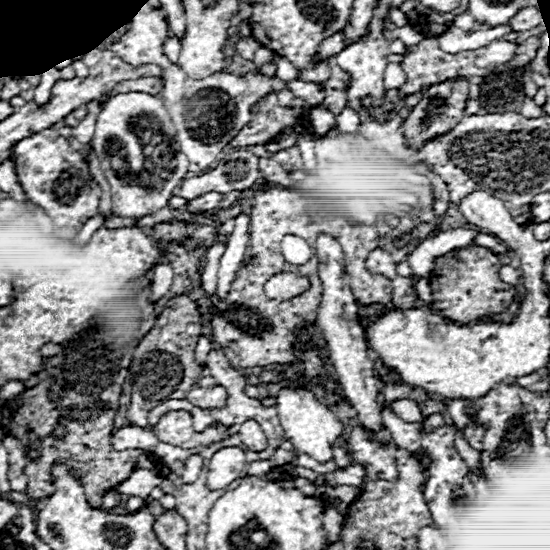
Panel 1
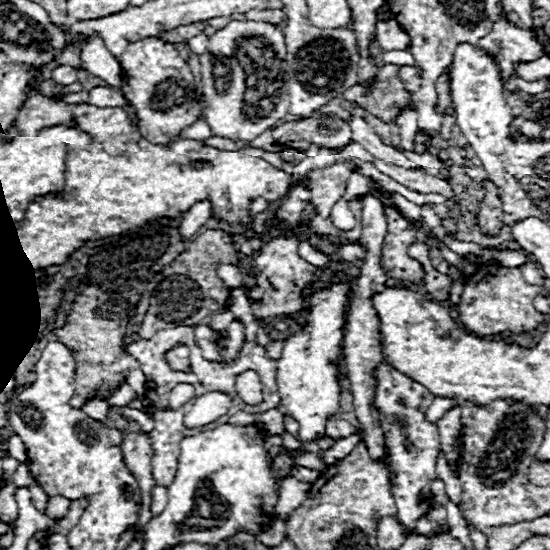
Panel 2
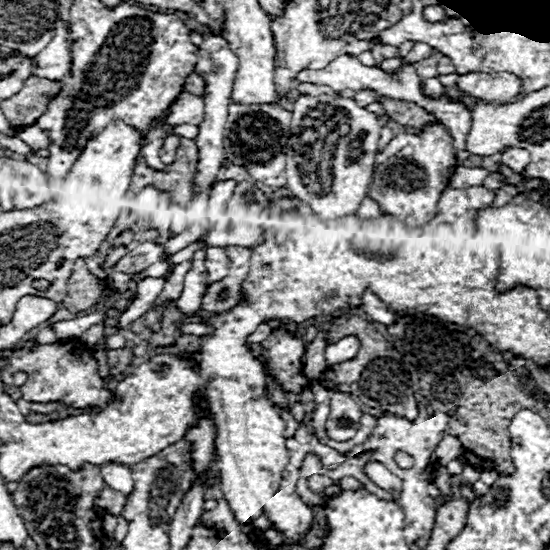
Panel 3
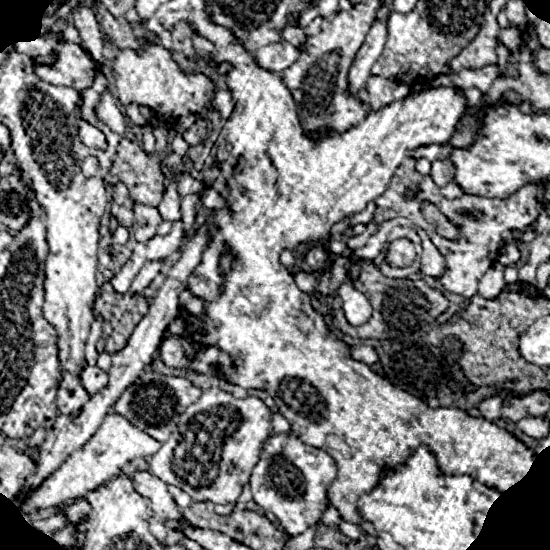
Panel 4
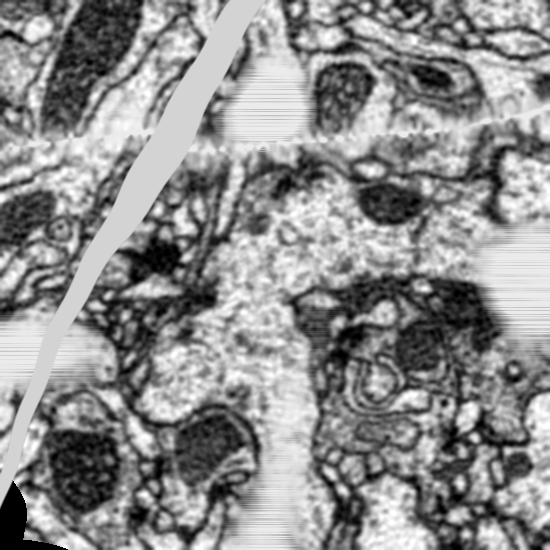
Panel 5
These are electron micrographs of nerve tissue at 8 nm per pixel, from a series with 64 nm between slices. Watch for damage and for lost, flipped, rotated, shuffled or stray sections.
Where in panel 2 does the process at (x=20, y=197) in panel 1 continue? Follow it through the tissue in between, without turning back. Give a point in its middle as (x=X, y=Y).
(x=95, y=59)

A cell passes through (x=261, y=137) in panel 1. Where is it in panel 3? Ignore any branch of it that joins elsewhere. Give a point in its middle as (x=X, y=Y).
(x=177, y=179)

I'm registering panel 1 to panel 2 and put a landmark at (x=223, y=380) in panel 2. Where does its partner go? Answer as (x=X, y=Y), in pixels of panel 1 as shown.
(x=228, y=440)

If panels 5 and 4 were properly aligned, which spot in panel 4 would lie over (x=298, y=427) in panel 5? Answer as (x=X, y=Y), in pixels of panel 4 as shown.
(x=374, y=167)

